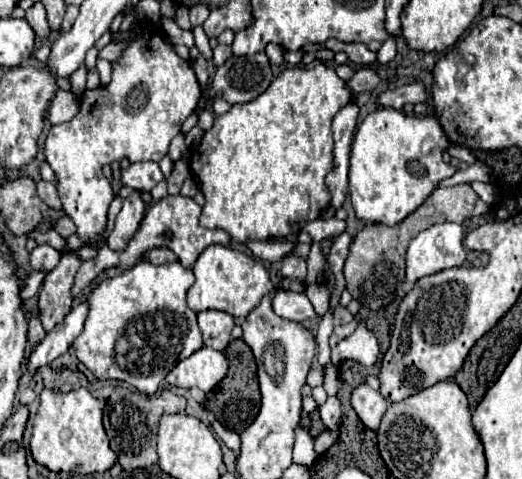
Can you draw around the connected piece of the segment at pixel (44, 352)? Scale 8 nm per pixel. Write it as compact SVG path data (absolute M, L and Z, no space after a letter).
M87 301L73 307L71 313L59 325L55 325L47 333L47 337L33 349L27 369L31 373L35 373L43 363L51 363L55 357L63 355L73 345L73 341L79 337L79 333L83 331L87 313L89 313L89 303Z

